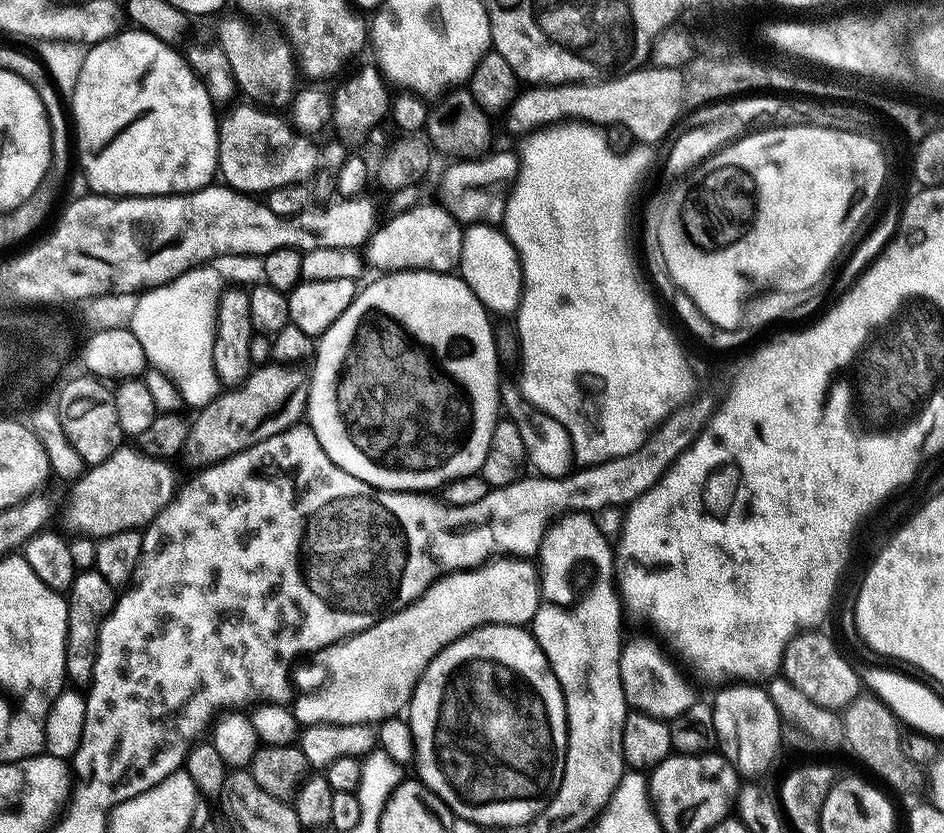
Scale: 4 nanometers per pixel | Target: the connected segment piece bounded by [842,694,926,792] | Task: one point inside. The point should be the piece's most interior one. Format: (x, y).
(873, 733)

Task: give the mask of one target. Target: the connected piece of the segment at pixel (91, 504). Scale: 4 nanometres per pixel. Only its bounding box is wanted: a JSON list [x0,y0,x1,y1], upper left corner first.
[64,446,177,538]

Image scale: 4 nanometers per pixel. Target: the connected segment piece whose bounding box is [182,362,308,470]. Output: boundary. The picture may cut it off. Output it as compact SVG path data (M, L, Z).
M269 362L253 367L247 380L238 388L225 391L195 413L184 443L182 460L192 470L203 470L262 442L274 434L297 427L305 419L308 385L304 376L292 366Z

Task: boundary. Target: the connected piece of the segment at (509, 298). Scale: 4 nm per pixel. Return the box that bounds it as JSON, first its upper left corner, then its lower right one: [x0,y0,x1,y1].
[458,222,523,315]

